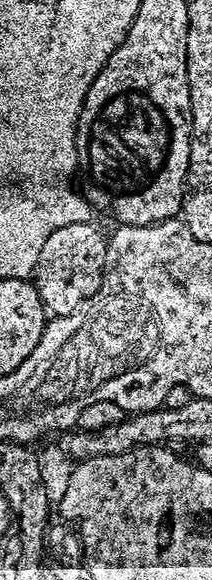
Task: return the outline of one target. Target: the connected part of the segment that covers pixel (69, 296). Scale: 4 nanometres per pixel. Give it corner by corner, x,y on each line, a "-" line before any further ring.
93,222
64,225
64,229
56,229
56,233
44,241
44,249
40,249
40,261
34,270
32,282
51,316
67,315
80,309
80,305
84,305
84,301
88,301
88,297
100,289
106,268
108,239
94,226

